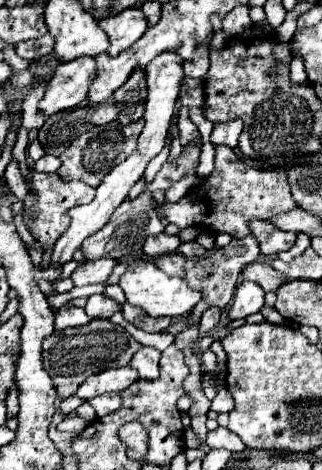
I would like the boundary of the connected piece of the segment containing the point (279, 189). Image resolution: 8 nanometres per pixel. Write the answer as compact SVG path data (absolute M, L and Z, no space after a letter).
M226 145L216 147L216 167L214 173L200 183L198 187L190 189L188 195L184 195L178 203L164 205L164 215L170 223L184 227L204 227L208 231L224 231L234 235L236 239L242 239L250 233L250 219L254 217L276 217L278 213L286 213L290 209L298 209L294 205L294 199L290 195L290 185L286 181L286 175L276 169L262 170L248 167L234 149Z

